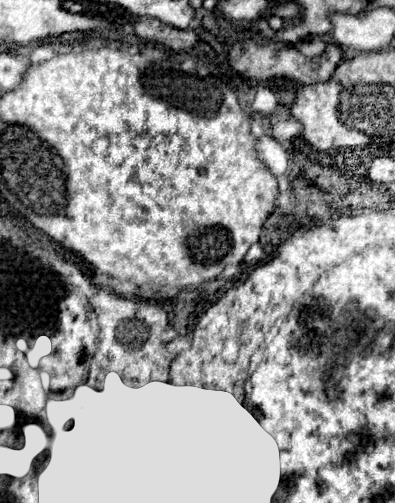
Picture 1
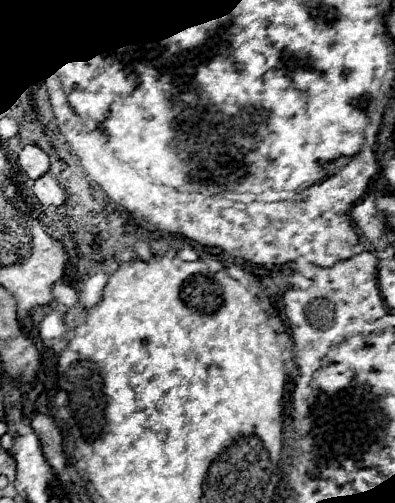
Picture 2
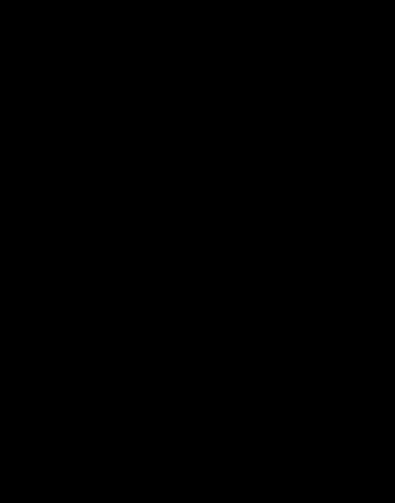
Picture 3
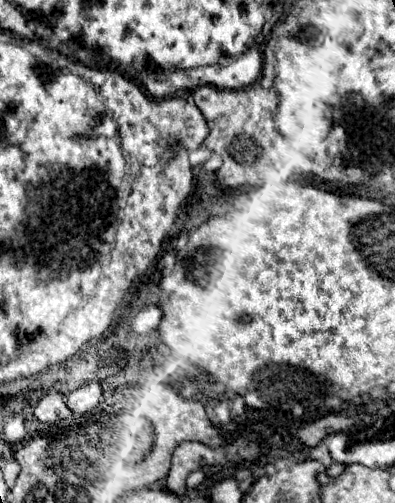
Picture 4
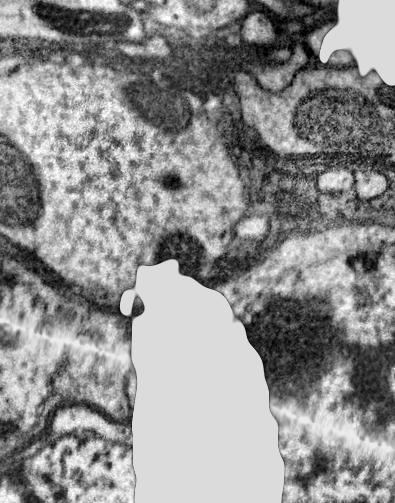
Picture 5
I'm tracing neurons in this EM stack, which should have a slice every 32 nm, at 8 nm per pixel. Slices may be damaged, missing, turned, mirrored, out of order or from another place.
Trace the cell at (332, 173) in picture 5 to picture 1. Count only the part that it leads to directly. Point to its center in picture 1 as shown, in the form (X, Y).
(382, 171)

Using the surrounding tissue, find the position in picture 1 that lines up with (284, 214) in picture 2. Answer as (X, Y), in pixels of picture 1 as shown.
(236, 357)

